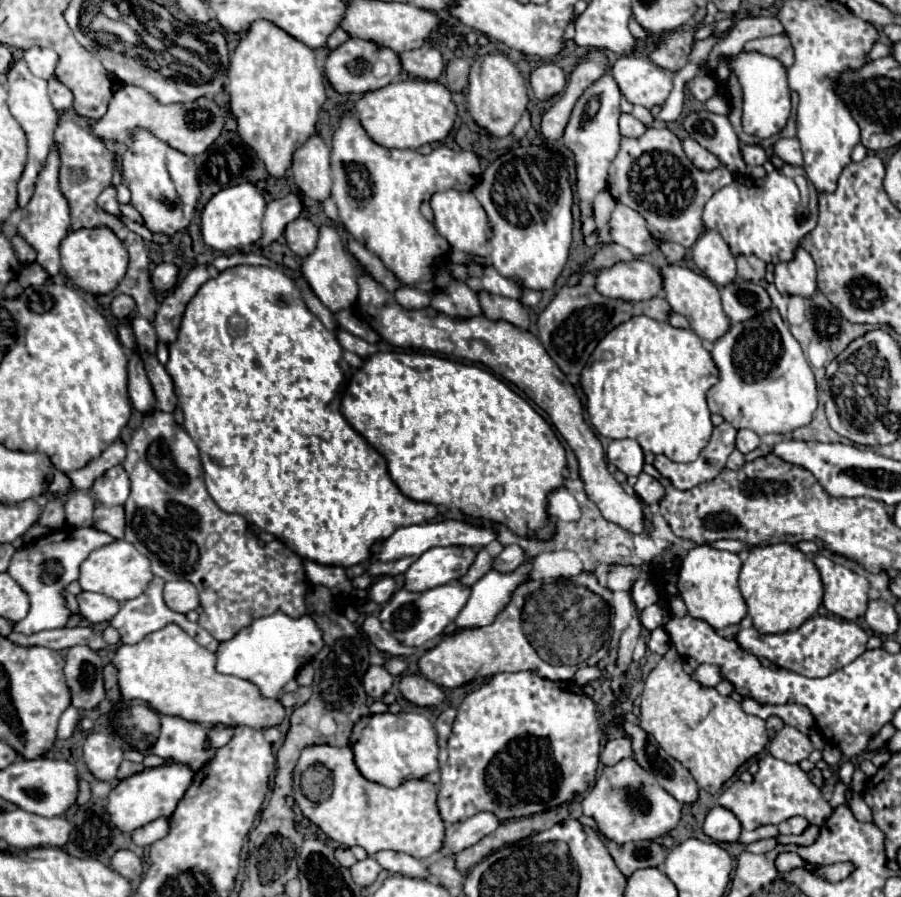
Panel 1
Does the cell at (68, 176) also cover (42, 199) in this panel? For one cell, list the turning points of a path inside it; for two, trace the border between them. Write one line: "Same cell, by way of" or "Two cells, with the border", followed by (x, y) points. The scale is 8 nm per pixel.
Two cells, with the border (54, 145), (57, 145), (60, 158), (59, 188), (61, 189), (61, 192), (65, 195), (65, 198), (69, 203), (70, 231)

